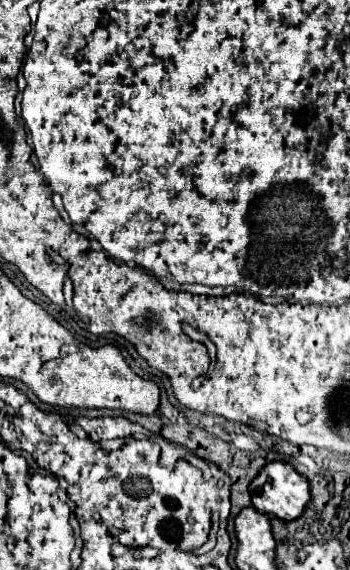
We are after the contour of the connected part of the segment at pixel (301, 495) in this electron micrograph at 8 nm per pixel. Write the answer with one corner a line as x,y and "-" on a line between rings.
283,461
267,463
257,473
257,477
251,481
249,493
251,493
251,503
253,503
255,509
259,509
259,511
263,511
267,515
275,515
281,521
297,519
305,511
305,507
307,507
307,503
311,499
307,479
303,475
299,475
289,463
283,463

